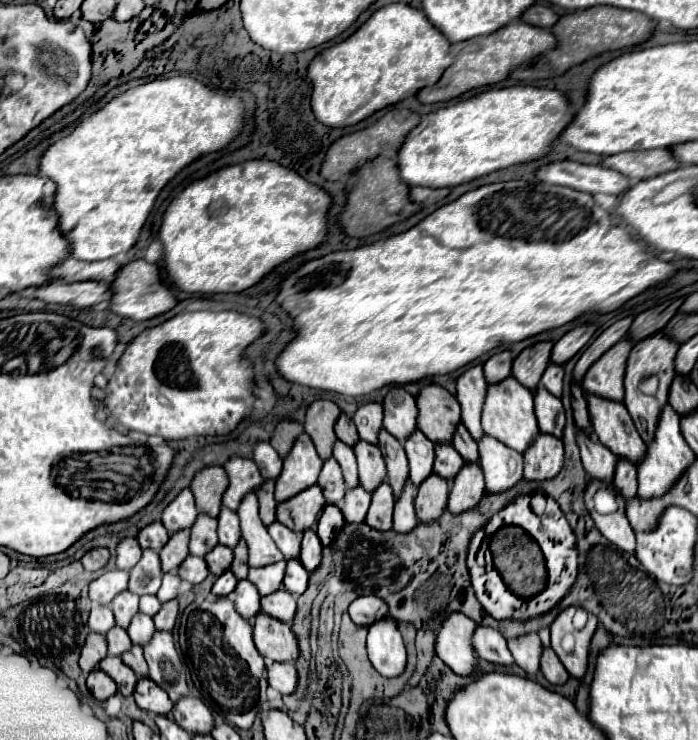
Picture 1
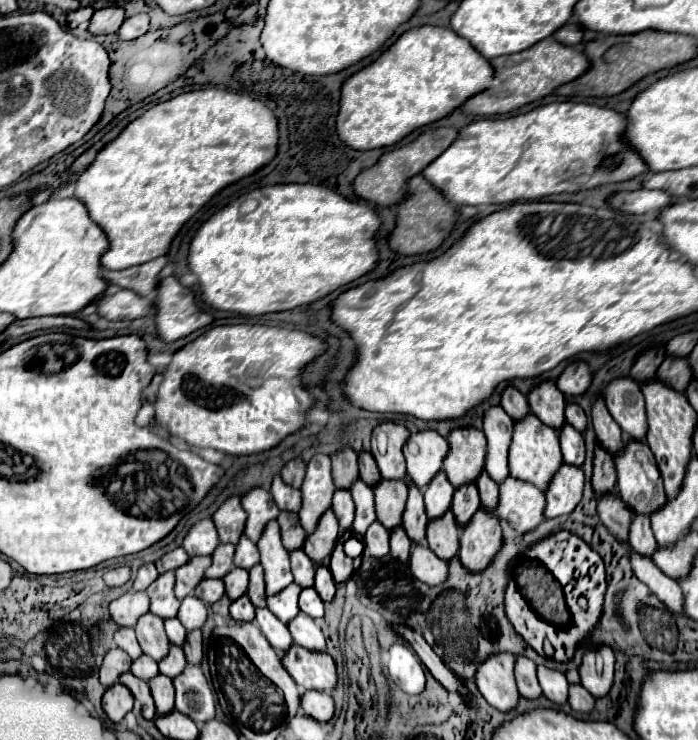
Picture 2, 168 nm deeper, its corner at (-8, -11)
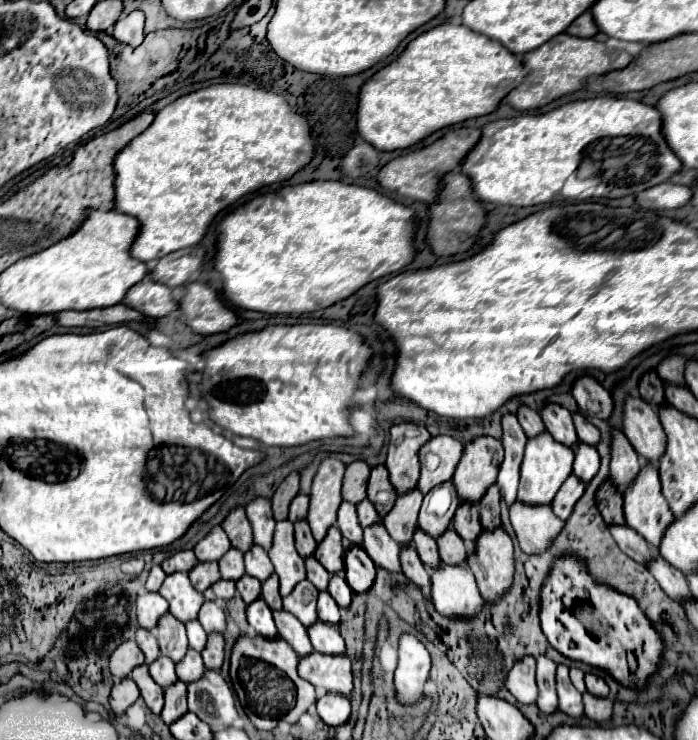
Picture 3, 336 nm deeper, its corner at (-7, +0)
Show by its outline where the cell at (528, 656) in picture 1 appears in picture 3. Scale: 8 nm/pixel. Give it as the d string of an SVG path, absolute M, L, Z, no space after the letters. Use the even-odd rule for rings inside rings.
M558 664L556 668L556 690L558 690L558 708L574 718L580 718L584 714L582 694L572 686L568 678L568 666L564 664Z

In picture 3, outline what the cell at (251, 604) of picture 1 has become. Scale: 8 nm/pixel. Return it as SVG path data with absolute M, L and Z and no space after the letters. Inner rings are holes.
M274 610L272 612L272 618L276 620L276 628L278 628L278 636L284 638L296 654L300 656L306 656L306 652L312 650L312 644L308 640L308 634L306 634L306 628L288 612L284 610Z

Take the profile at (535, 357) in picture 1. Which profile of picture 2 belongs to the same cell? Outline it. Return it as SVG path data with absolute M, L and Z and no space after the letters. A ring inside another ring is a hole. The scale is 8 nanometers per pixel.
M547 381L535 387L529 393L529 407L531 413L541 419L547 427L553 427L559 431L565 425L565 397L563 393L555 387L555 383Z

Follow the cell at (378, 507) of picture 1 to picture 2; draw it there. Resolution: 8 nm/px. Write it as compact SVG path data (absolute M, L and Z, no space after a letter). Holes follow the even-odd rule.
M399 527L397 531L391 533L391 555L407 565L409 563L409 549L411 549L411 541L405 535L405 531Z

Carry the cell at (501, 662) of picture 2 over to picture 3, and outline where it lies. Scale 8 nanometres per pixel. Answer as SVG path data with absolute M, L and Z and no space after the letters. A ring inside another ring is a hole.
M522 656L516 664L506 672L504 688L520 702L532 704L536 702L536 680L534 680L536 662L532 656Z

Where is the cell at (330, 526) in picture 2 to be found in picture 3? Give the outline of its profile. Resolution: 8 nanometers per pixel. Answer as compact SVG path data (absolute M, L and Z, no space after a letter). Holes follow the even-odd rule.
M330 526L324 540L318 542L314 550L314 558L332 574L342 572L342 560L344 560L344 546L342 546L342 534L336 526Z

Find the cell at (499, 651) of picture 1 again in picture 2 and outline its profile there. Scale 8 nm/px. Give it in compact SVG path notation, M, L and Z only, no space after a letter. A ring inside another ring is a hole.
M519 655L517 657L517 663L515 663L515 673L517 673L517 685L519 685L519 693L525 697L525 699L539 699L543 695L541 691L541 685L539 685L539 679L537 679L537 665Z

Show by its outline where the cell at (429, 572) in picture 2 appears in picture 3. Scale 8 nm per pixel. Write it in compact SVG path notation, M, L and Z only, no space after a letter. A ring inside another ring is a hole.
M440 562L436 568L428 568L430 574L430 596L436 610L444 616L466 618L476 614L484 598L476 588L472 572L468 572L466 564L444 564Z

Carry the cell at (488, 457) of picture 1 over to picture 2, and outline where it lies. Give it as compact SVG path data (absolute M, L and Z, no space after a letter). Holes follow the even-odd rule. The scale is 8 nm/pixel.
M509 477L499 487L501 499L497 507L497 515L505 519L519 535L533 531L543 519L545 511L545 495L531 483Z

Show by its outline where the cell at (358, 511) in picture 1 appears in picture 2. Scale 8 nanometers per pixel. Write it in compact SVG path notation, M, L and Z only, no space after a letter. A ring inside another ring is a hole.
M373 523L363 541L365 541L365 551L373 557L373 559L383 559L385 555L389 555L389 531L385 531L385 527L381 527L381 523Z

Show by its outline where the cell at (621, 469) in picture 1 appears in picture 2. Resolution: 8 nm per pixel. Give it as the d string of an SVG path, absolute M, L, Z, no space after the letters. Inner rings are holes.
M635 515L631 523L631 533L629 533L629 545L633 551L641 551L643 555L653 557L653 551L657 551L657 541L651 531L649 517L645 515Z

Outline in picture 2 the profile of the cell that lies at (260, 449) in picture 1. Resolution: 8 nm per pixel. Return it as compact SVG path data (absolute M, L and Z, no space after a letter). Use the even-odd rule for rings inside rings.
M275 477L273 485L271 485L271 495L273 495L273 499L281 511L297 513L301 509L301 491L285 485L281 481L281 477Z

